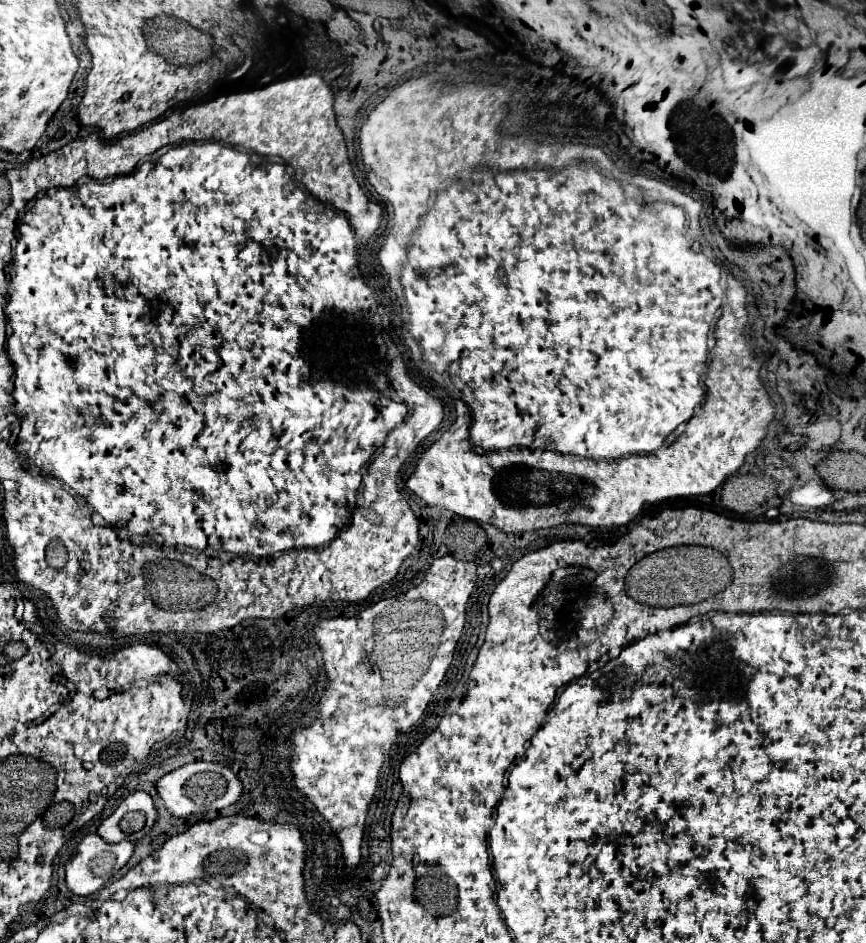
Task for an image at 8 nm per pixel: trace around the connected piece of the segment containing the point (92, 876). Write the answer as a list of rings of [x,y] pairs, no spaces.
[[[87,834],[77,848],[77,854],[67,862],[67,886],[73,894],[77,896],[89,896],[103,888],[111,878],[113,878],[113,868],[115,874],[127,864],[127,860],[133,856],[135,844],[131,840],[123,840],[117,844],[107,844],[101,840],[99,834]]]

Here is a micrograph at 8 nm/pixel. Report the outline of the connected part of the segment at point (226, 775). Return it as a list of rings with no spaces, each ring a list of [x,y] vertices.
[[[193,762],[193,764],[185,764],[185,766],[165,774],[157,782],[157,790],[159,790],[159,796],[163,798],[167,810],[177,818],[185,818],[185,816],[191,816],[197,812],[219,812],[221,808],[231,806],[233,802],[237,802],[239,794],[243,792],[243,786],[241,786],[237,774],[223,764]]]

